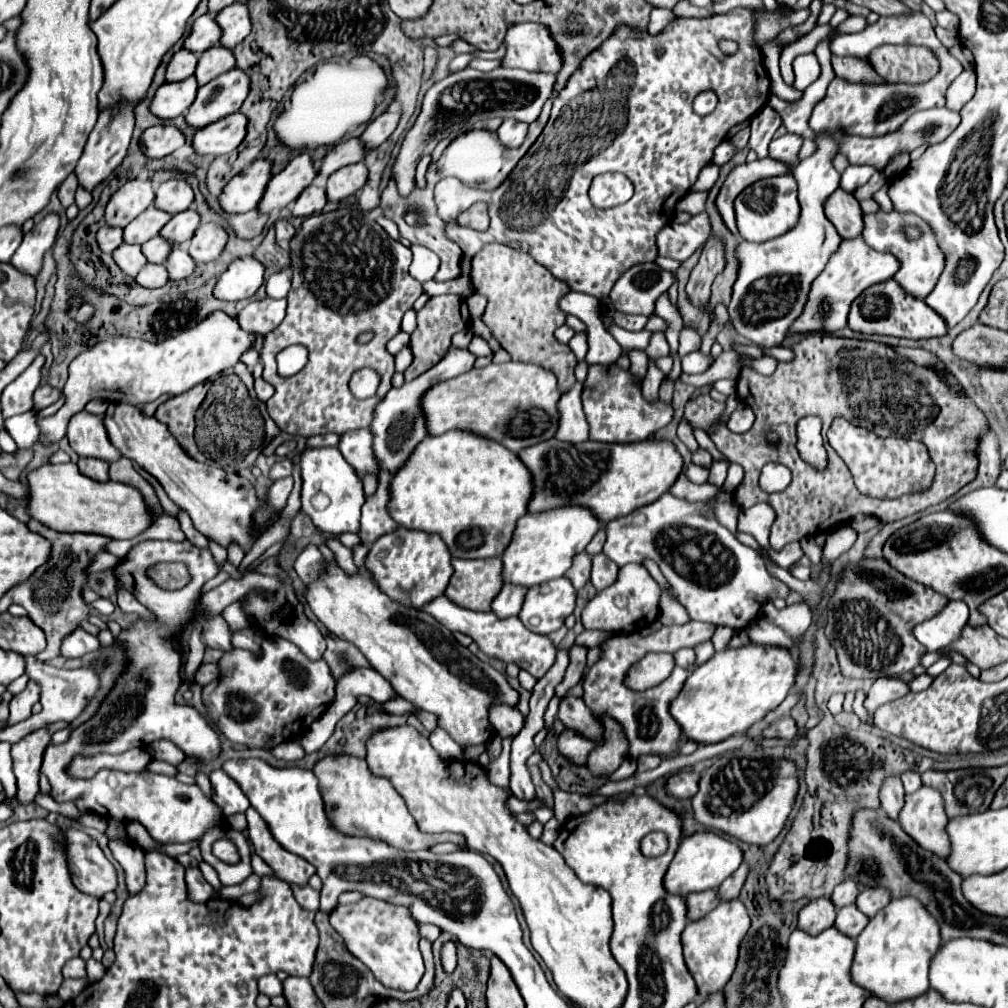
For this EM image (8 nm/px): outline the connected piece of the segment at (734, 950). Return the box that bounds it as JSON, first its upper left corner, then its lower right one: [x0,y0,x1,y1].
[683,899,751,999]

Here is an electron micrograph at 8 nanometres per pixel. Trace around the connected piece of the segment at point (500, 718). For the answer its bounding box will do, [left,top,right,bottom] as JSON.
[489,705,523,737]

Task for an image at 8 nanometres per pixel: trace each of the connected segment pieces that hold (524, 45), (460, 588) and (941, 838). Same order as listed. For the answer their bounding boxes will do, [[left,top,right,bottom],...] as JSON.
[[503,23,563,73],[445,559,503,611],[899,787,949,861]]

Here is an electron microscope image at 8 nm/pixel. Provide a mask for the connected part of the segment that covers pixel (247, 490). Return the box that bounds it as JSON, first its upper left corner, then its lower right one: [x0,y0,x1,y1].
[103,403,279,553]

